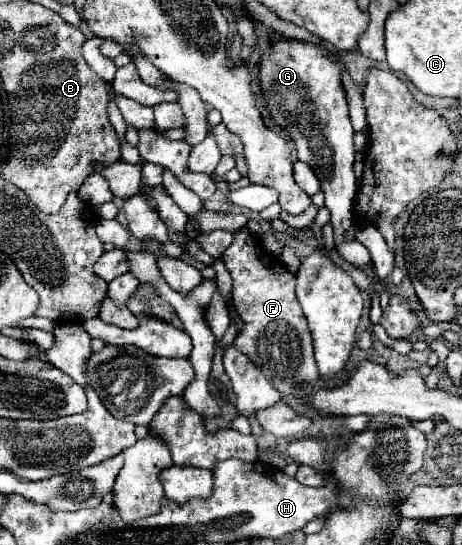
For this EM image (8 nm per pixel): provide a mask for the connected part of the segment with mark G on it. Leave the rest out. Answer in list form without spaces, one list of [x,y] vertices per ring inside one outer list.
[[[299,40],[277,42],[277,46],[269,46],[267,54],[261,60],[259,80],[273,120],[295,140],[299,160],[309,164],[321,182],[325,206],[331,212],[331,224],[335,230],[335,250],[355,268],[365,268],[373,266],[369,250],[359,240],[345,238],[355,218],[353,206],[357,194],[357,176],[353,172],[355,132],[351,128],[349,106],[341,84],[343,68],[345,64],[341,60],[333,62],[323,48],[317,48],[313,44],[305,44]]]

